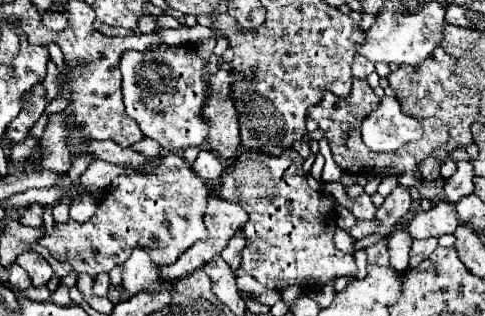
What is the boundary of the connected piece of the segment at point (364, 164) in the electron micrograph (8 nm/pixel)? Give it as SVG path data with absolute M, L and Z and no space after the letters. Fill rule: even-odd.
M353 79L353 91L351 91L351 97L349 99L339 99L337 95L333 93L323 93L323 99L319 105L311 107L309 109L309 117L315 119L319 123L319 127L325 131L325 137L329 141L329 147L331 147L331 153L333 153L333 159L335 163L345 171L345 173L351 173L351 175L361 175L361 173L373 173L373 177L385 177L385 175L401 175L401 173L419 173L419 163L423 159L427 159L435 149L439 147L445 147L447 141L449 141L449 133L447 133L447 127L436 117L429 117L434 119L434 124L439 125L439 129L435 129L435 133L439 133L439 137L435 139L429 139L431 143L409 143L405 147L401 147L399 151L395 153L373 153L371 149L367 149L367 145L361 141L361 123L363 119L377 109L377 95L373 93L373 89L367 85L367 81L361 81L361 79Z

